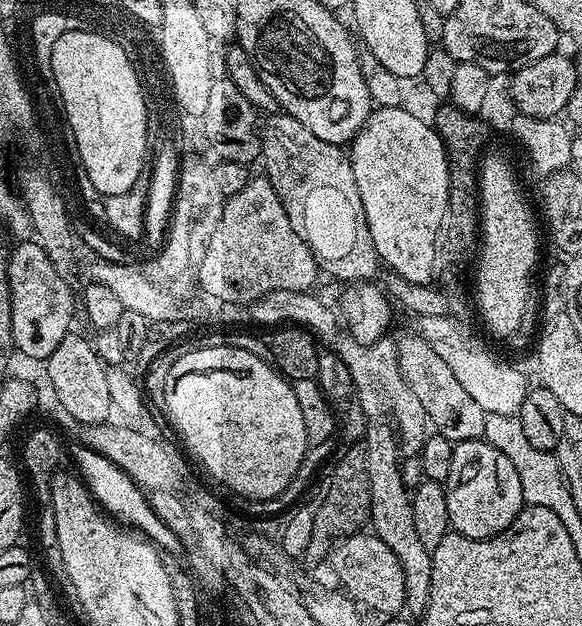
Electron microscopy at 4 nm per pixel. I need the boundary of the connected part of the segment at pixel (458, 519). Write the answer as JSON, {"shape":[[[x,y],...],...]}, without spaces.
{"shape":[[[485,440],[460,442],[455,445],[452,452],[452,472],[448,472],[448,480],[444,487],[450,526],[457,533],[469,538],[497,538],[498,533],[508,529],[516,515],[524,509],[520,476],[516,468],[512,468],[512,460],[508,460],[504,452],[500,452],[491,442]]]}

